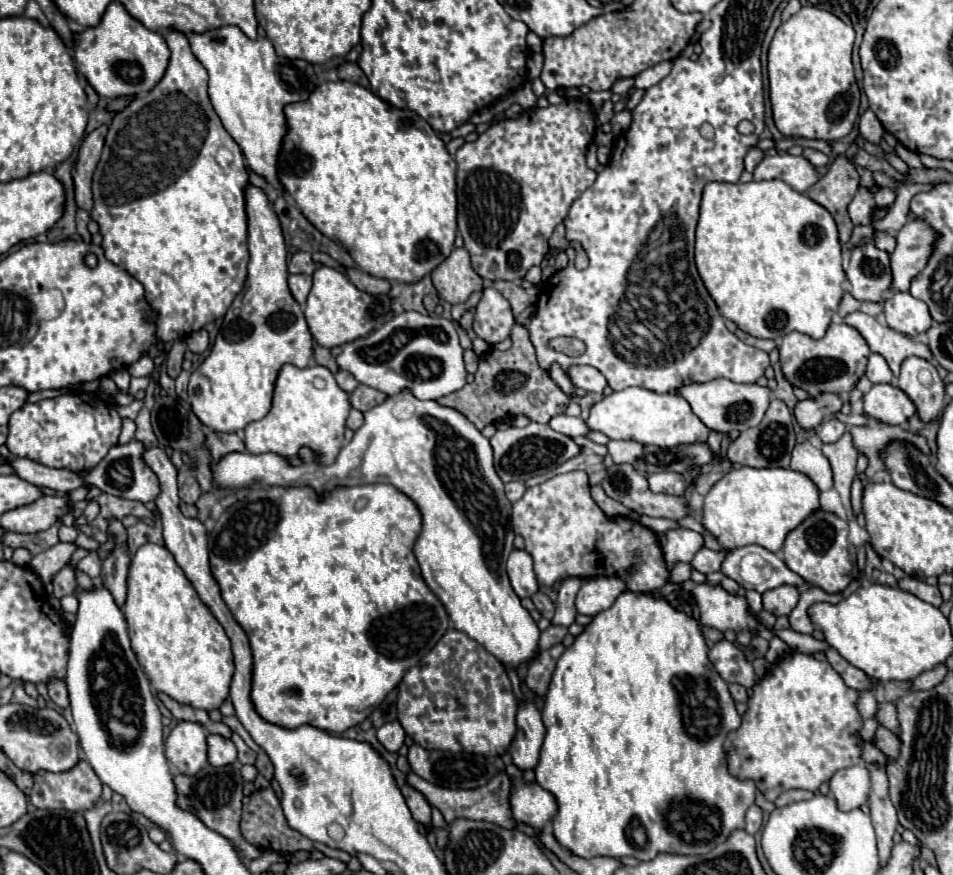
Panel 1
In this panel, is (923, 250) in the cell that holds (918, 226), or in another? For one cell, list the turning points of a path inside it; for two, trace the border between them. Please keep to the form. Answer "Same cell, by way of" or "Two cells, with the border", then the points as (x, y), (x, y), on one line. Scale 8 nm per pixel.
Same cell, by way of (923, 238)

